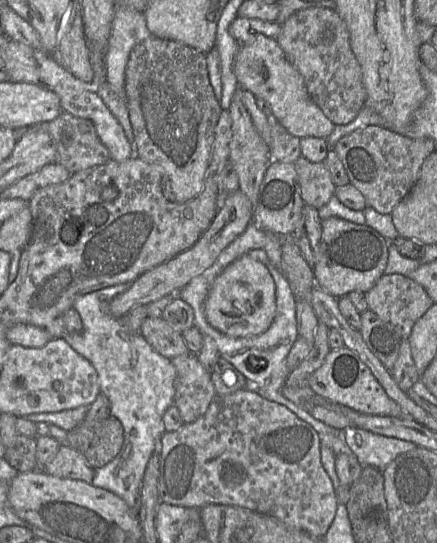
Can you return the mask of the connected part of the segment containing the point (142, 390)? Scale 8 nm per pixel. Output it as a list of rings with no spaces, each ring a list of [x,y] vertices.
[[[132,283],[118,284],[76,298],[73,308],[81,317],[83,330],[79,334],[65,333],[62,338],[93,365],[99,378],[99,394],[108,398],[110,415],[116,417],[124,428],[124,444],[121,451],[105,466],[95,469],[91,484],[115,493],[136,511],[136,500],[148,461],[160,447],[160,439],[165,433],[163,415],[174,404],[176,368],[170,359],[156,352],[142,334],[129,332],[123,327],[120,319],[114,318],[108,313],[108,305],[111,300],[126,292],[131,285]]]

